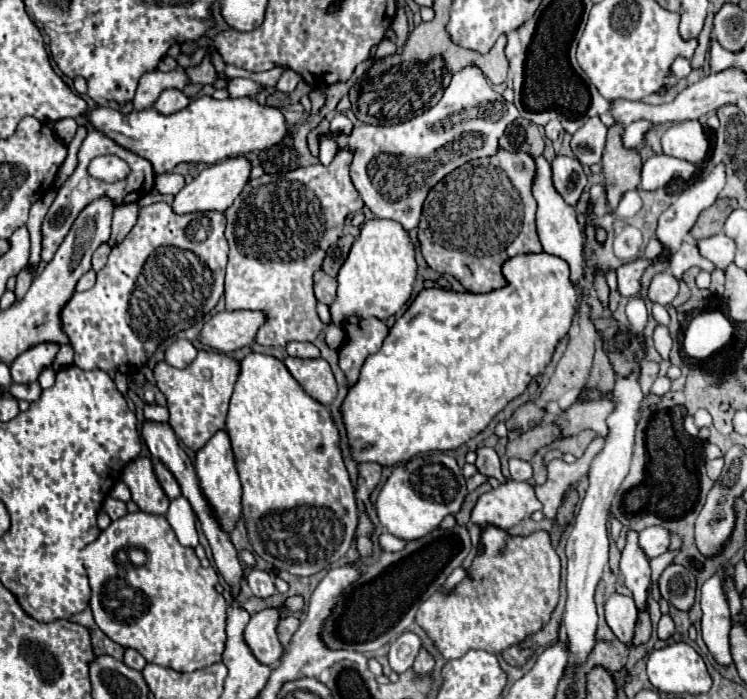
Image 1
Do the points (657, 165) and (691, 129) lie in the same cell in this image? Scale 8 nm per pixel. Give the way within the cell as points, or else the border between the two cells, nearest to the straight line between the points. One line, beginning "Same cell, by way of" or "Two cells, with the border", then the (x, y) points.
Two cells, with the border (663, 153), (690, 162), (690, 164), (694, 164), (699, 169)

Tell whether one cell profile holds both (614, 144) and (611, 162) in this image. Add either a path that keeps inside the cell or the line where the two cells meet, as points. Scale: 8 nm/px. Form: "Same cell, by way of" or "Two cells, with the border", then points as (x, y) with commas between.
Same cell, by way of (612, 153)

